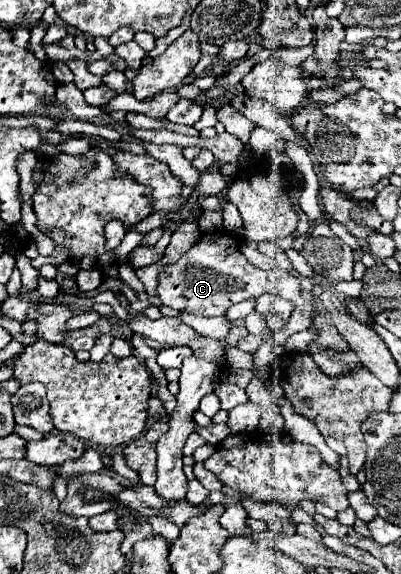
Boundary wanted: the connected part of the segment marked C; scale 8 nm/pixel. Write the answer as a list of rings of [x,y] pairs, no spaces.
[[[227,232],[203,234],[197,244],[191,246],[175,264],[165,266],[159,272],[157,296],[169,308],[189,312],[195,316],[225,316],[225,312],[243,300],[259,298],[261,294],[279,294],[289,300],[293,306],[303,306],[301,284],[297,276],[291,276],[287,270],[261,270],[253,266],[237,248],[231,248],[233,236]]]

